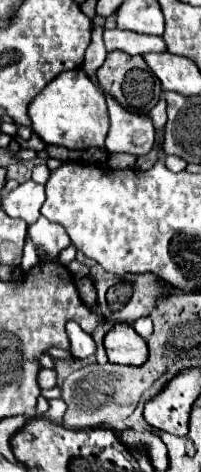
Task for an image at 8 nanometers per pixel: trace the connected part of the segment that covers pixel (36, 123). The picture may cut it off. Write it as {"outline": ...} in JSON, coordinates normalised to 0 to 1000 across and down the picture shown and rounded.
{"outline":[[[353,146],[284,159],[144,222],[154,278],[194,286],[234,307],[294,307],[333,316],[443,316],[512,311],[542,244],[512,197],[423,159],[413,146]]]}

